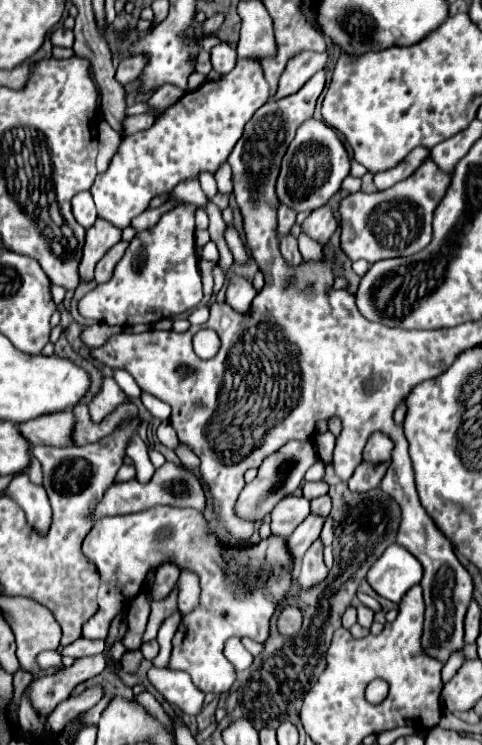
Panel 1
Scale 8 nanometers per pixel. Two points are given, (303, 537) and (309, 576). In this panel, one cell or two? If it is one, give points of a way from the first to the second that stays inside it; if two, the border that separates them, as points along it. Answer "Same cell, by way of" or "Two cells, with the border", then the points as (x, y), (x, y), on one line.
Two cells, with the border (298, 565), (303, 560), (304, 554), (308, 551), (308, 548), (311, 548), (312, 544), (317, 539), (319, 539)

